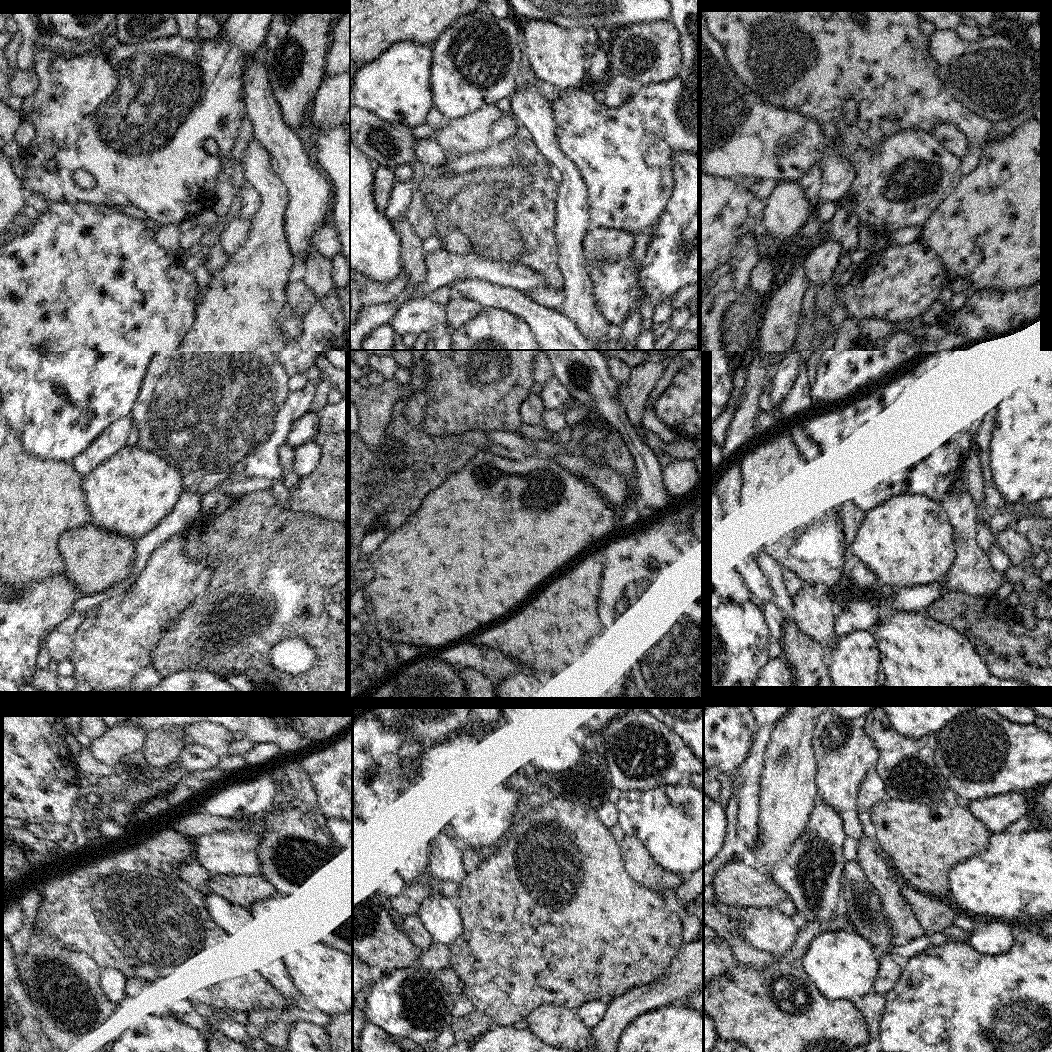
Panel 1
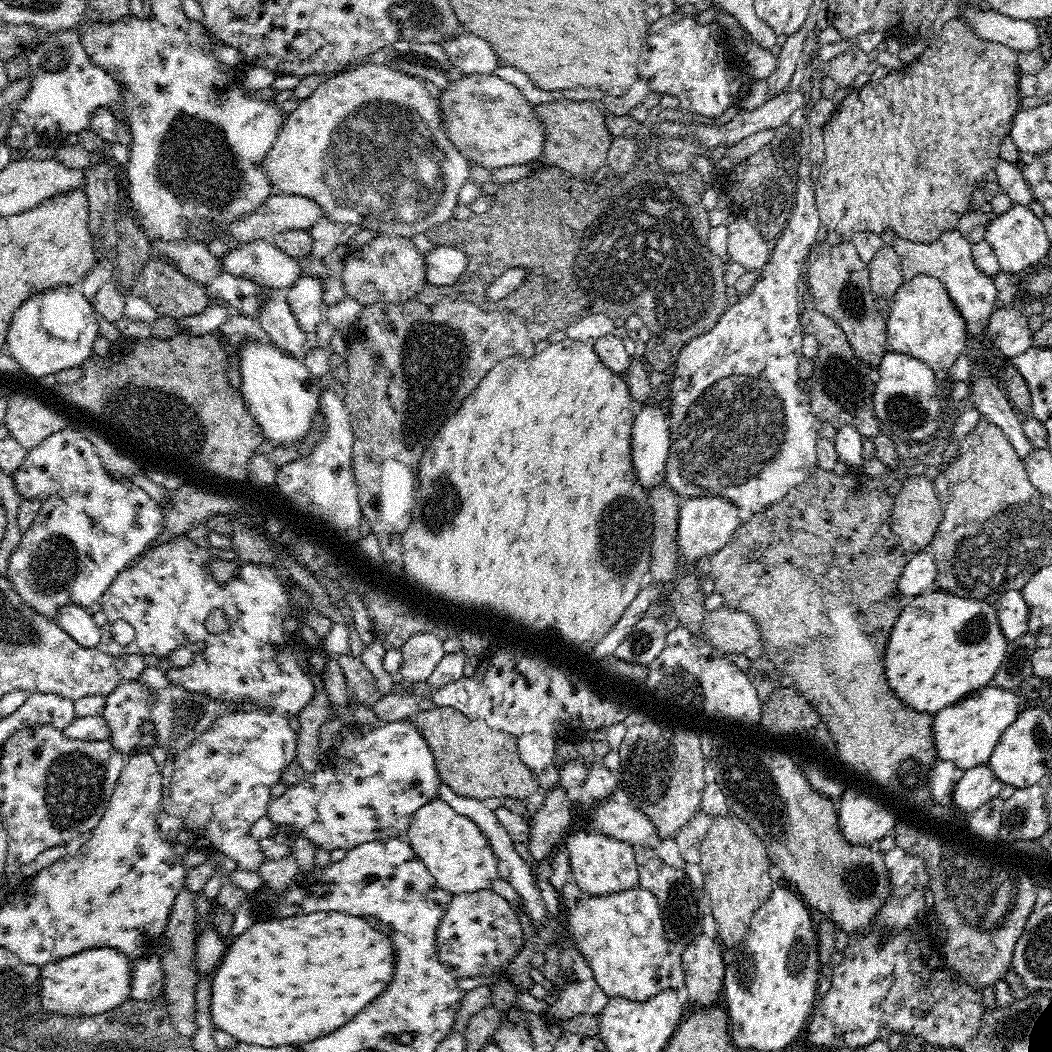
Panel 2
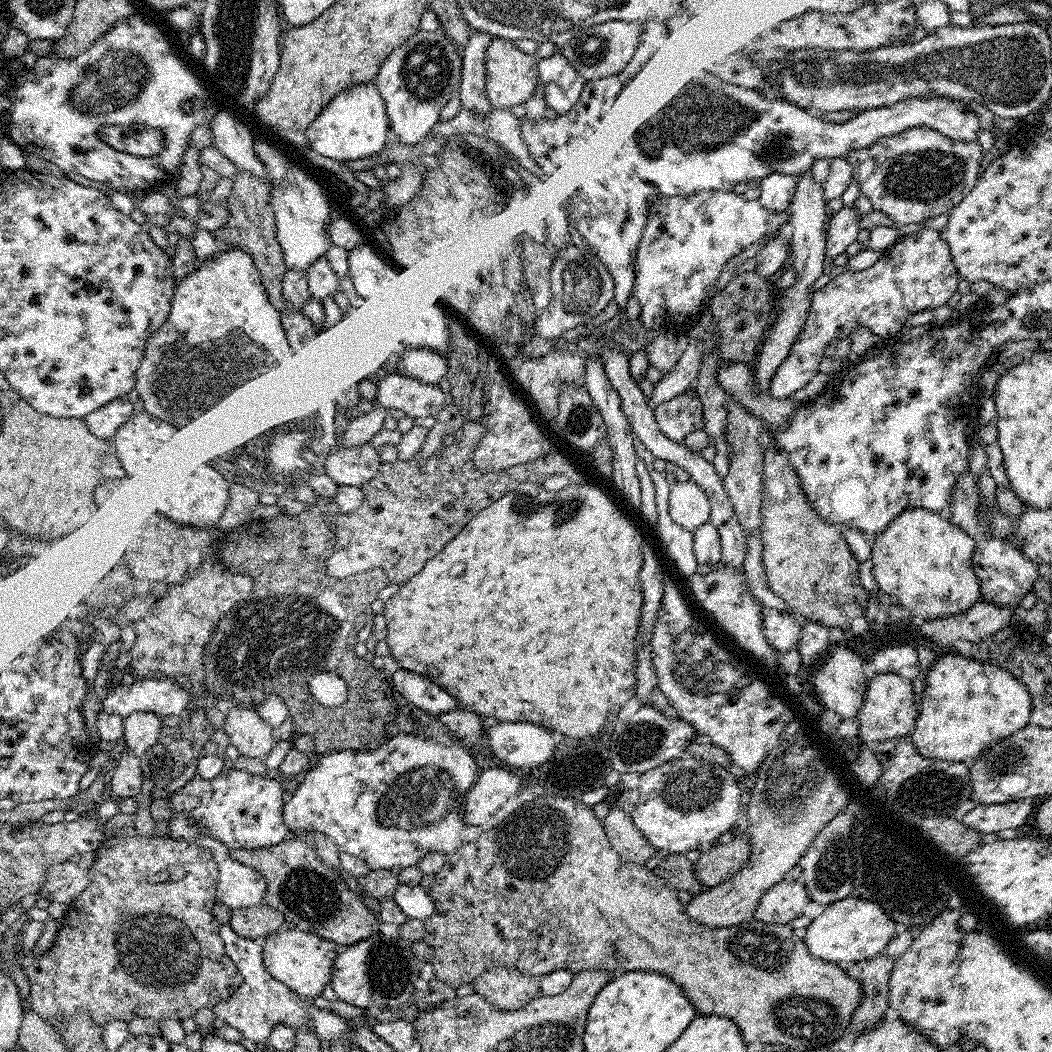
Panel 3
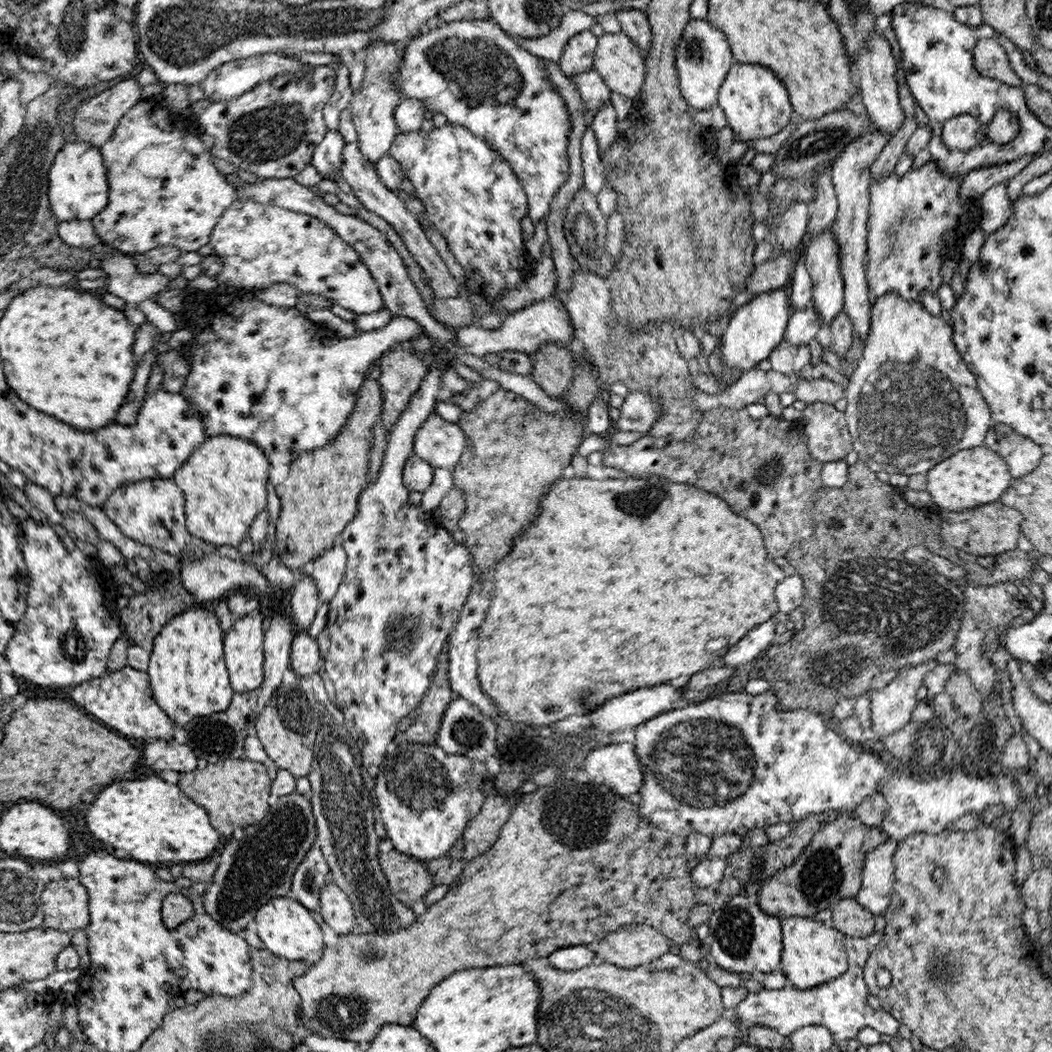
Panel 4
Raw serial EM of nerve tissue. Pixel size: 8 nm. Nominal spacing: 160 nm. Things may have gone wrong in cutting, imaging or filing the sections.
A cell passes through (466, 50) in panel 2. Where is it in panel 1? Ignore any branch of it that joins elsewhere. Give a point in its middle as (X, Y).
(116, 438)

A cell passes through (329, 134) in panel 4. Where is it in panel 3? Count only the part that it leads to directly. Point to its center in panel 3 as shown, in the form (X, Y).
(844, 228)

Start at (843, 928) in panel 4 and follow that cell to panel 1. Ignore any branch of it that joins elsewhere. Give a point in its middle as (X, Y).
(242, 891)

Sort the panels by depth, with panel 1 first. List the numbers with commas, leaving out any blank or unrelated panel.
1, 3, 4, 2

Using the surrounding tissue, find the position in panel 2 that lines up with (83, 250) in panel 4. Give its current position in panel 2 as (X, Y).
(155, 972)

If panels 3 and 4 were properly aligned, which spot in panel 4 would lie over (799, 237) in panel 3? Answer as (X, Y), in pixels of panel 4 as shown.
(372, 175)

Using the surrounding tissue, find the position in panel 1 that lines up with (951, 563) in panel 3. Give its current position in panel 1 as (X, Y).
(920, 540)

